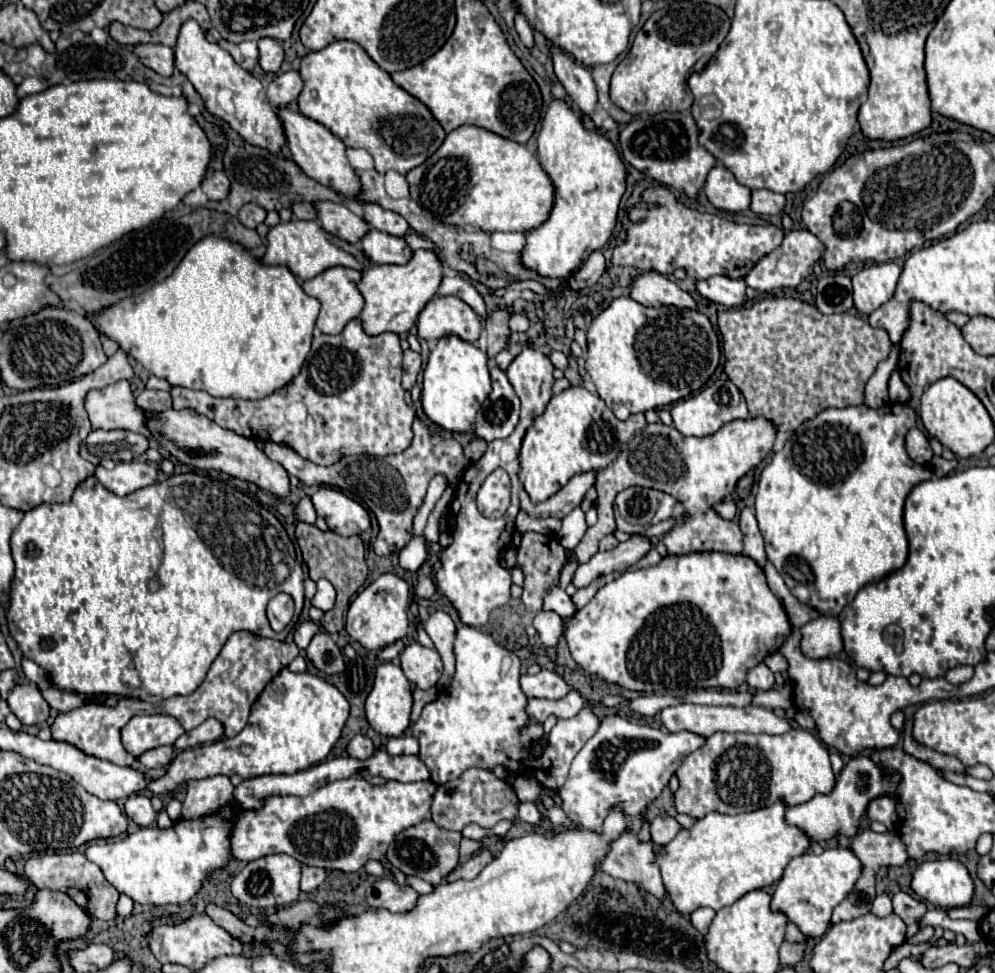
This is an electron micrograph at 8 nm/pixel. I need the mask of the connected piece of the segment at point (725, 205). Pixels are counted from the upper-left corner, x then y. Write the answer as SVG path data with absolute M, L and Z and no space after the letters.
M717 164L709 172L705 194L715 208L727 212L743 212L751 204L751 188L739 184L737 178L723 164Z

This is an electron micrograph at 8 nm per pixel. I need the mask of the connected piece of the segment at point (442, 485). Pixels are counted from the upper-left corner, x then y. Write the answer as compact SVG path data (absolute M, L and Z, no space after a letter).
M435 474L431 484L429 484L429 490L427 490L427 496L425 496L425 502L421 506L421 510L417 512L417 522L415 522L415 536L419 536L427 524L427 516L431 514L435 502L441 498L441 494L445 492L445 488L449 486L449 480L445 478L445 474Z

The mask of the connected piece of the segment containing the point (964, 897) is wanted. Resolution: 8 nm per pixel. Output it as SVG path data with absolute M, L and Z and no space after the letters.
M957 860L923 862L911 876L913 894L935 906L967 906L973 898L973 880Z

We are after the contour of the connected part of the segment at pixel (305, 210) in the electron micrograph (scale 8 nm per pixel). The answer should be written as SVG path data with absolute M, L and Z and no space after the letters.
M299 202L297 206L293 206L293 214L295 218L299 220L317 220L317 208L313 204L307 204L307 202Z

